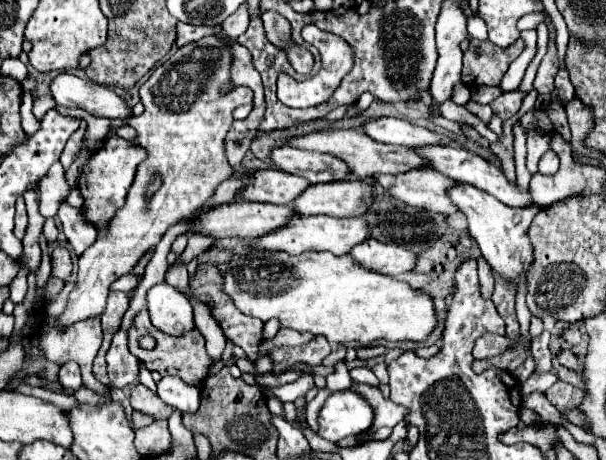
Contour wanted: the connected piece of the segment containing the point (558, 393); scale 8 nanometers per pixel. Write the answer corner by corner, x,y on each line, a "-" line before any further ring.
555,382
545,396
549,398
549,402
559,410
559,412
567,412
567,410
575,410
579,406
579,402
583,400
585,392
567,384
567,382

